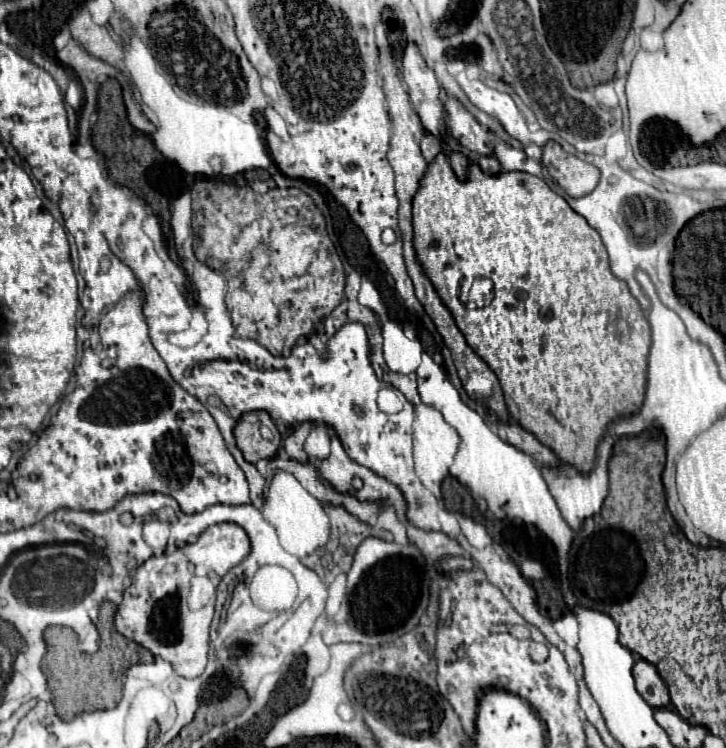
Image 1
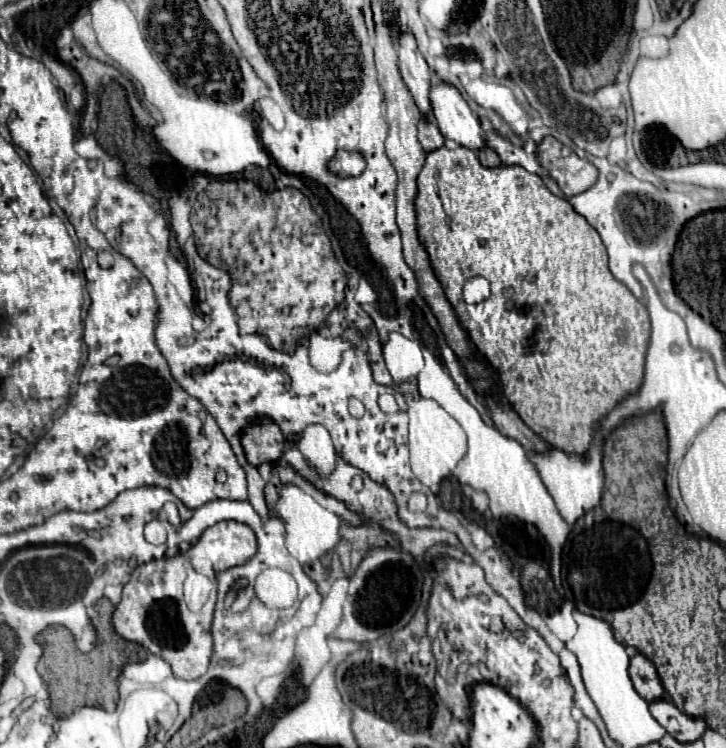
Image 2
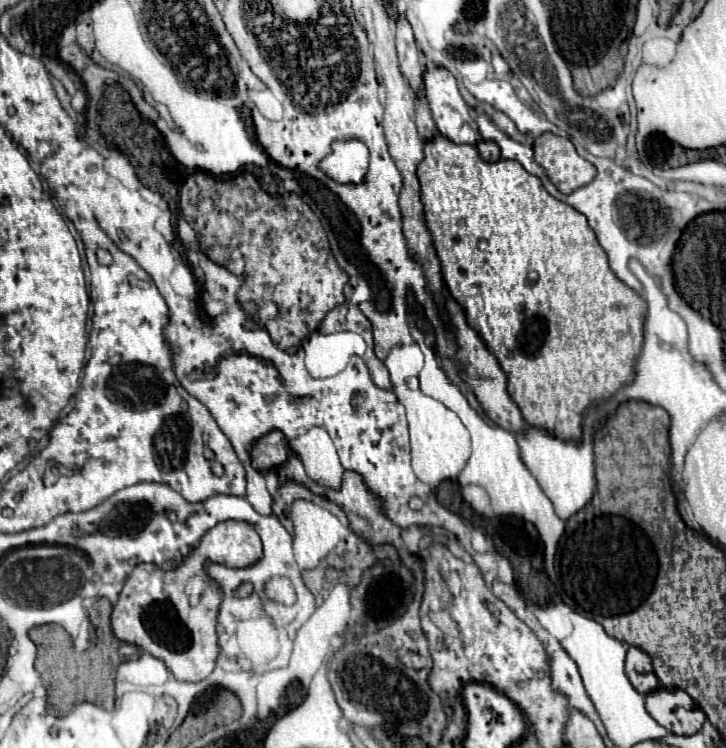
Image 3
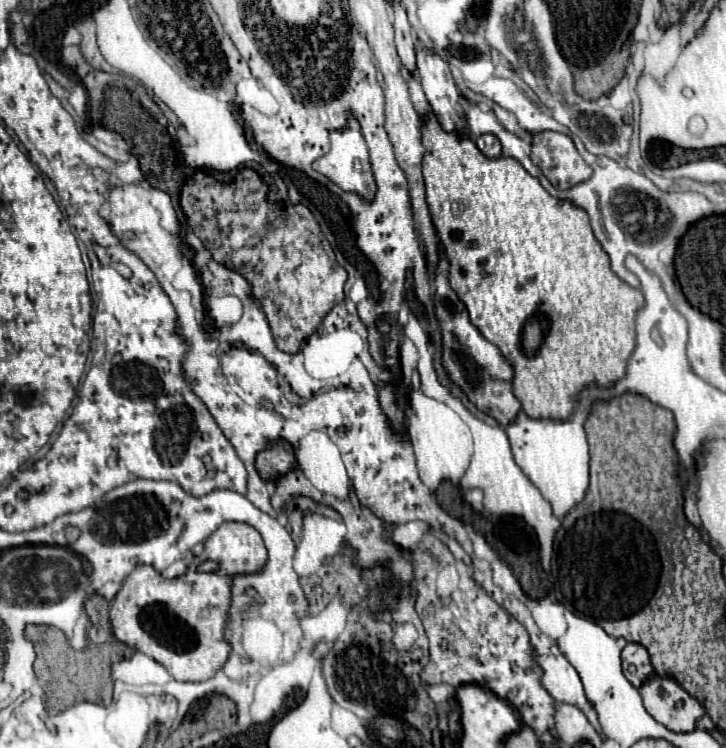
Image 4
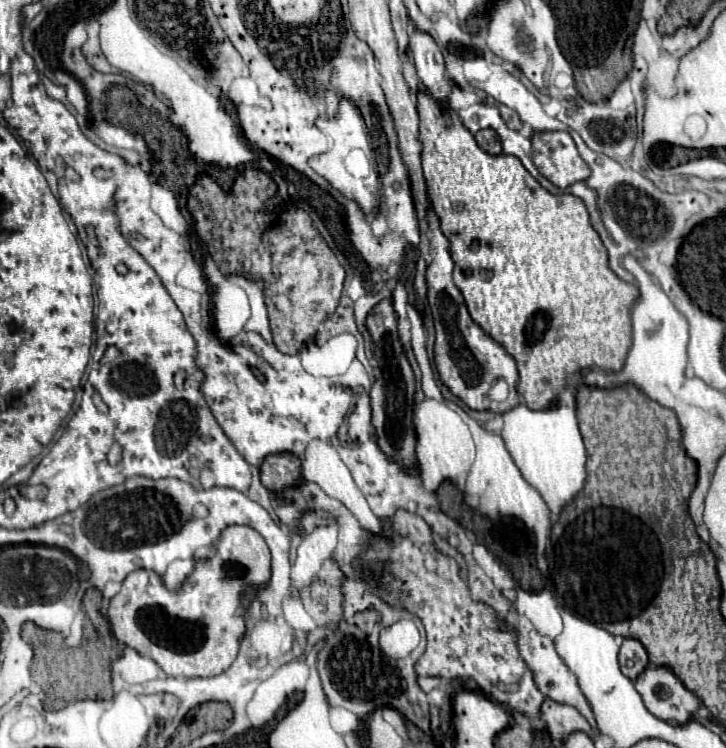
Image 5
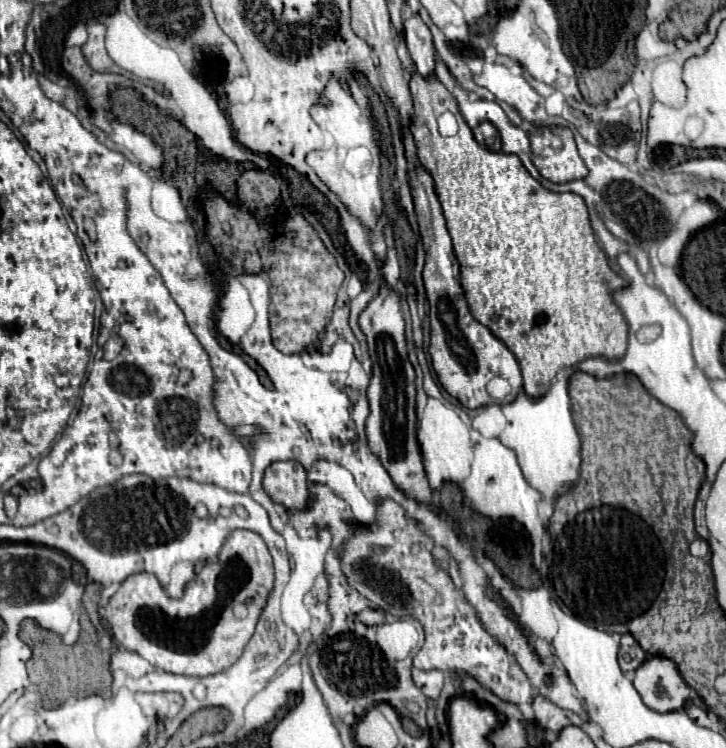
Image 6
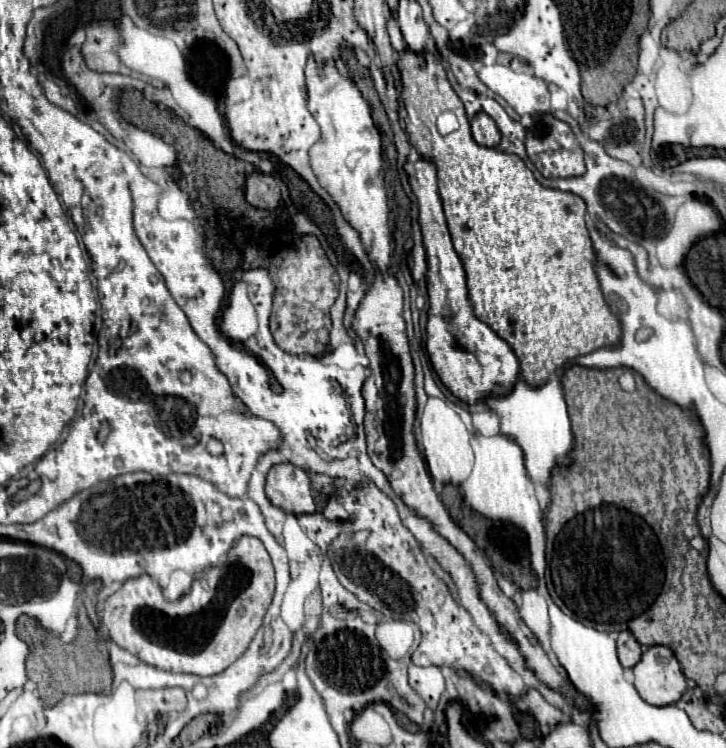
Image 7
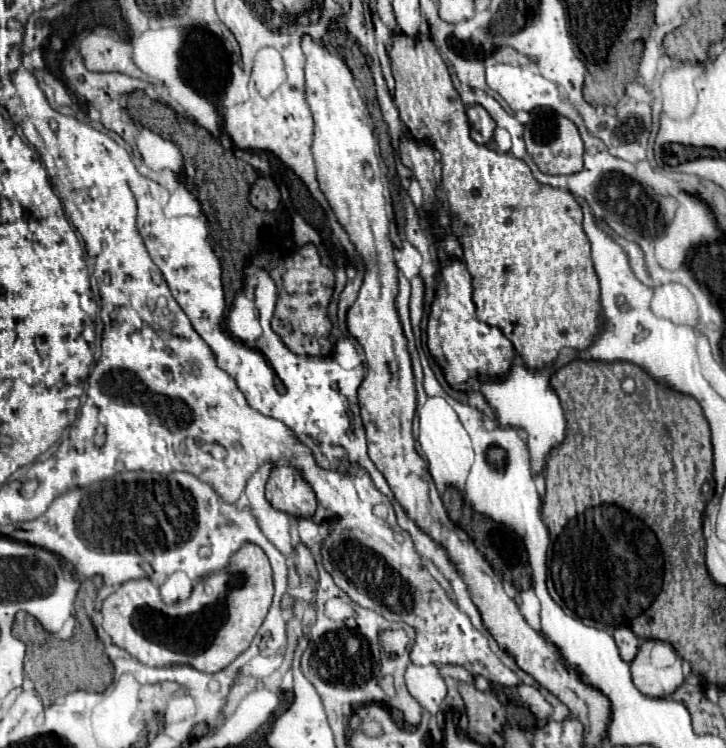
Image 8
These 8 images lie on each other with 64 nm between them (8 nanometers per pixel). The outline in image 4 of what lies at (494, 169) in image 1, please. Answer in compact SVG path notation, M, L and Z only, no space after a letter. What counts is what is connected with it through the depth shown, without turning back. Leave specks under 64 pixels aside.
M484 134L476 140L476 146L480 148L480 152L486 156L486 158L500 158L500 142L496 136L490 136L490 134Z

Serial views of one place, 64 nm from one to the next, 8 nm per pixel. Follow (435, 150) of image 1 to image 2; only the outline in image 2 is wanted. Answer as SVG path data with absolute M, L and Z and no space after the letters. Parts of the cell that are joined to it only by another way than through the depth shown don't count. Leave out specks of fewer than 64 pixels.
M422 118L418 124L418 140L426 152L438 150L444 146L444 136L438 130L438 124L432 118Z

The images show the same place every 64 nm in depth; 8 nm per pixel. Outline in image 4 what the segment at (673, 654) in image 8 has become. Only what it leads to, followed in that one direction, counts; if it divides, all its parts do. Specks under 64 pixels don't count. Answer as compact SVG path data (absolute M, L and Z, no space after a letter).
M654 674L640 686L640 694L646 712L650 712L660 724L666 724L672 732L692 732L698 720L706 714L702 704L672 678L660 678Z

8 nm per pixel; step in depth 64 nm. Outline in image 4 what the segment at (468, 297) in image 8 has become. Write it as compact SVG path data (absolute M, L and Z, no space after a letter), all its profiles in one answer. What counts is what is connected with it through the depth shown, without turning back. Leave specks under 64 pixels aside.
M440 258L440 264L434 270L434 302L444 340L442 362L452 382L456 382L468 394L478 410L490 414L500 426L514 422L520 412L520 402L512 394L512 366L500 354L500 350L470 324L466 306L458 300L456 292L448 284L448 262L444 258Z

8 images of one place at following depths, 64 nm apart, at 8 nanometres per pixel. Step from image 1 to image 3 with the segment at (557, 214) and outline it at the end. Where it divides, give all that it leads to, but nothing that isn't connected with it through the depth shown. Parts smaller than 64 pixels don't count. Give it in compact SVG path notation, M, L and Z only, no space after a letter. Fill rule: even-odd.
M436 136L434 140L424 144L424 160L418 164L418 180L420 180L420 190L422 190L420 196L422 196L422 206L424 206L424 220L432 238L432 246L442 266L442 280L450 296L454 296L454 300L462 306L468 326L478 332L482 342L488 346L488 350L496 356L498 364L506 372L508 394L518 404L526 424L532 428L542 428L560 440L580 442L582 422L588 408L596 402L610 400L618 392L618 388L622 388L622 384L630 384L630 376L634 376L634 360L638 360L638 352L642 350L642 324L646 322L646 302L632 288L622 284L614 276L614 272L610 272L608 256L604 248L598 244L594 230L588 226L586 216L574 210L570 204L552 198L542 186L540 178L526 172L518 162L514 160L484 162L478 156L478 150L474 146L454 144L444 136ZM536 322L542 324L542 330L530 332L530 328Z

